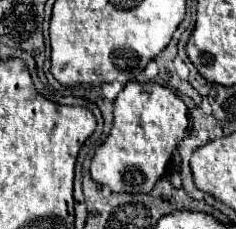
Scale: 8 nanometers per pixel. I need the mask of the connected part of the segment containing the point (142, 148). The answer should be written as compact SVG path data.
M128 82L114 100L114 126L110 130L110 136L104 140L104 144L92 158L90 164L92 180L102 186L108 186L112 192L134 192L134 194L150 192L154 184L164 176L178 142L188 136L188 126L190 126L188 106L172 90L158 84Z

